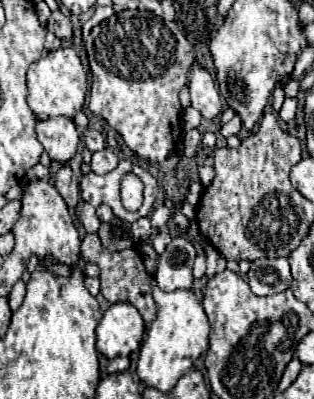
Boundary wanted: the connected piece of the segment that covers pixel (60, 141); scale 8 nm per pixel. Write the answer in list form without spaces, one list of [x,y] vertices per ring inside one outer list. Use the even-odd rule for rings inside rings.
[[[58,117],[58,119],[38,121],[36,135],[52,161],[58,161],[64,165],[70,159],[74,159],[80,135],[78,135],[72,119]]]

